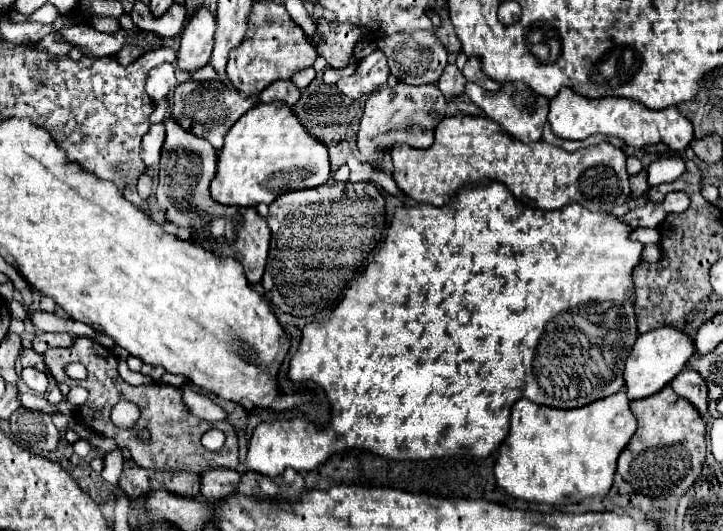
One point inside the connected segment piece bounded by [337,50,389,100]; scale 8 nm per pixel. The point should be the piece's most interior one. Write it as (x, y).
(372, 73)

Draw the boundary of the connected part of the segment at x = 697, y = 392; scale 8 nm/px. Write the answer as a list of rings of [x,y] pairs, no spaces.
[[[691,368],[681,370],[681,374],[677,374],[677,378],[673,378],[673,382],[669,384],[681,398],[687,398],[701,416],[707,416],[707,386],[705,380]]]

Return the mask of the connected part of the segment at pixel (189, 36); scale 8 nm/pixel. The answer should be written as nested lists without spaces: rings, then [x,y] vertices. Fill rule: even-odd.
[[[205,6],[191,16],[181,34],[181,48],[177,54],[177,66],[181,70],[195,72],[209,62],[215,28],[215,16]]]

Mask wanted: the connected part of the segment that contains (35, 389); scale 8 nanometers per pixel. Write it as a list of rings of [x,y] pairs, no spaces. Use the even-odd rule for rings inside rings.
[[[23,368],[21,372],[21,378],[23,382],[29,386],[29,390],[33,394],[45,394],[47,392],[47,386],[49,386],[49,380],[47,380],[47,374],[35,370],[35,368]]]

